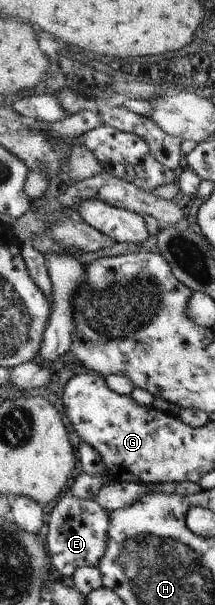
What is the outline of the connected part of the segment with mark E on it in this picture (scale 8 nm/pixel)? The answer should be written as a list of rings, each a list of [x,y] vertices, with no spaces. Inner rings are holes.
[[[73,493],[62,496],[51,516],[48,534],[48,550],[51,562],[59,577],[75,577],[82,567],[101,566],[109,552],[112,512],[97,500],[81,499]]]

